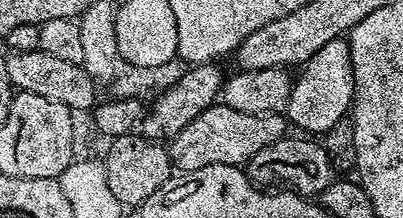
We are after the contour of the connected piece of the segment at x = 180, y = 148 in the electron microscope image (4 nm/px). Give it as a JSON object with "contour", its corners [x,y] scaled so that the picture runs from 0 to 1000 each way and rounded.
{"contour":[[[533,482],[506,500],[447,610],[419,642],[417,688],[429,780],[442,794],[506,775],[506,757],[605,757],[645,683],[665,683],[685,642],[712,615],[715,564],[697,523],[628,528],[596,518],[596,500],[576,500],[558,482]]]}

